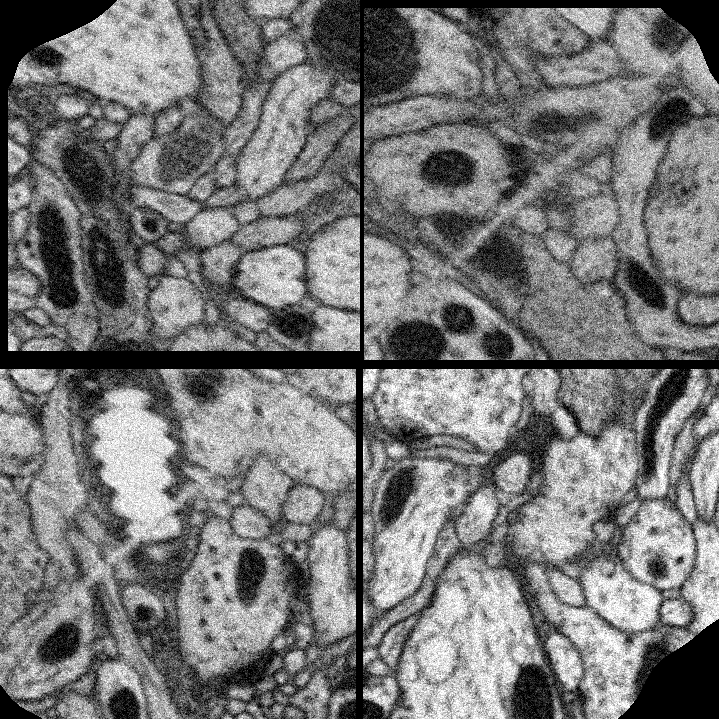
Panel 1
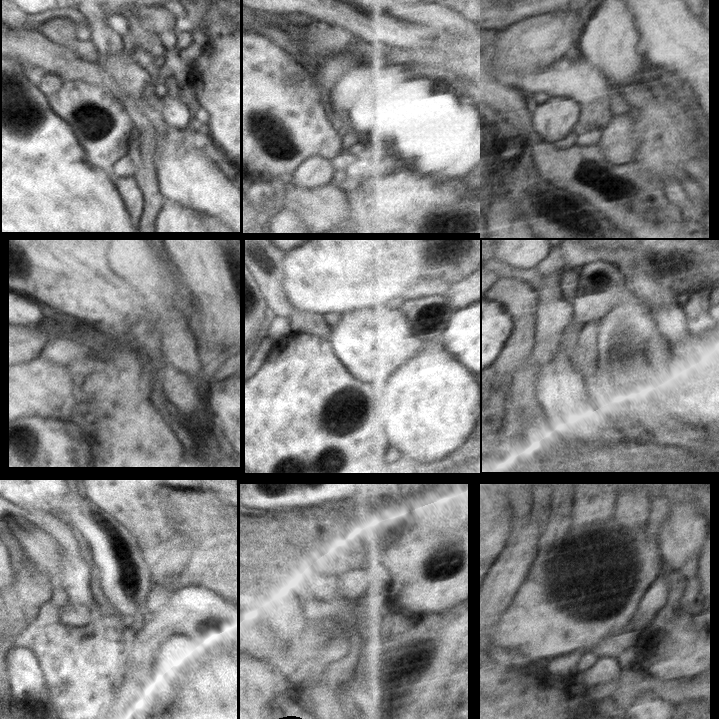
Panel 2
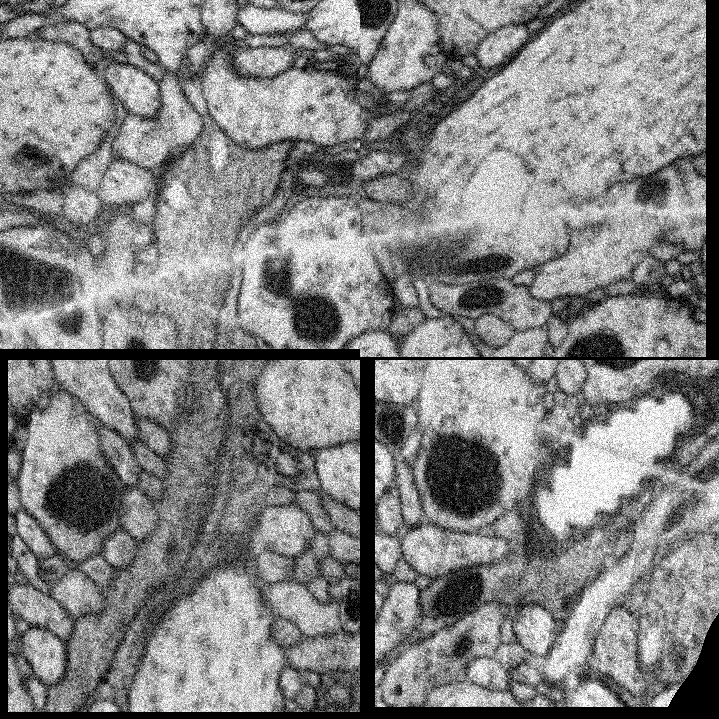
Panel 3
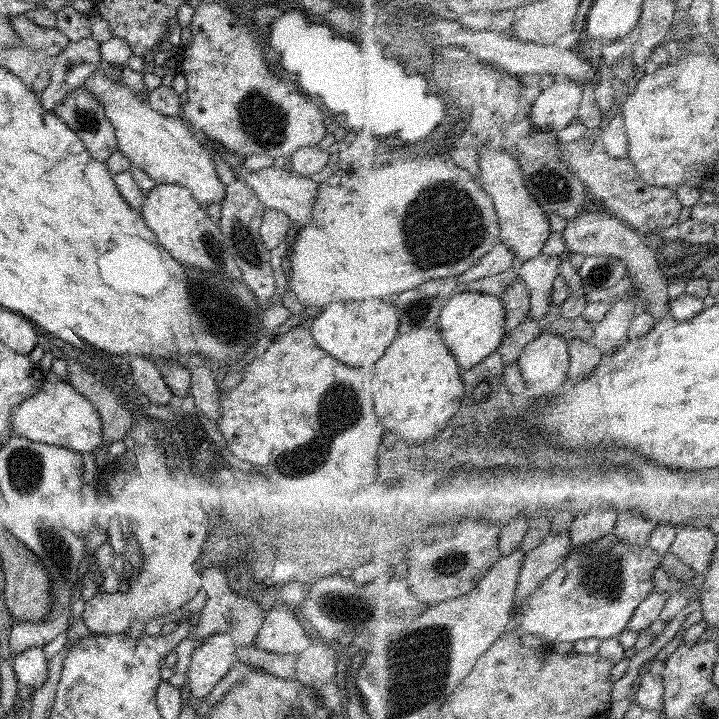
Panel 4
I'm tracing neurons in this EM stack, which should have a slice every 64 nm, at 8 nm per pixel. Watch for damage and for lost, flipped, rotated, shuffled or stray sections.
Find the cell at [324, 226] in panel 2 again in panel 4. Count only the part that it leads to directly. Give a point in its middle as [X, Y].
[280, 191]

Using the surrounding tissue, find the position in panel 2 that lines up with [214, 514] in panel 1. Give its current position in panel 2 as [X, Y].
[343, 154]

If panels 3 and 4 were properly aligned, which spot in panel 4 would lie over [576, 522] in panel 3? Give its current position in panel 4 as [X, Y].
[444, 105]

